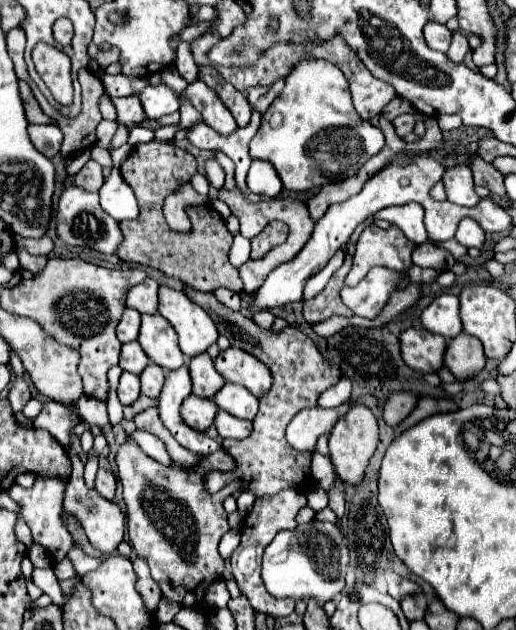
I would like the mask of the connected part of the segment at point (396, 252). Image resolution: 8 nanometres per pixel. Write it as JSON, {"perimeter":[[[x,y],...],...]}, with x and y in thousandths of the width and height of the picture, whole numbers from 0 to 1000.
{"perimeter":[[[767,356],[752,365],[713,359],[690,384],[686,419],[671,438],[671,454],[690,454],[725,422],[744,422],[779,435],[779,454],[791,454],[795,444],[787,432],[802,390],[806,387],[795,384]]]}

